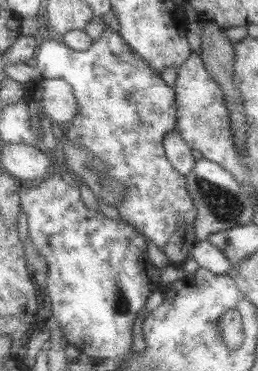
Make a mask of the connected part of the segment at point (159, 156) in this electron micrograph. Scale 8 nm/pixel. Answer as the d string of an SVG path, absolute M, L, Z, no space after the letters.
M105 24L102 36L95 40L87 51L77 51L41 36L36 55L36 69L43 79L63 78L74 87L80 112L71 121L67 137L83 149L95 151L97 157L107 165L106 175L127 187L125 202L121 202L119 213L123 220L134 225L150 238L166 255L170 264L180 266L193 258L193 249L199 245L195 221L197 204L188 188L188 177L169 159L164 146L167 133L177 130L176 88L165 82L165 78L145 58L129 46L124 37Z

